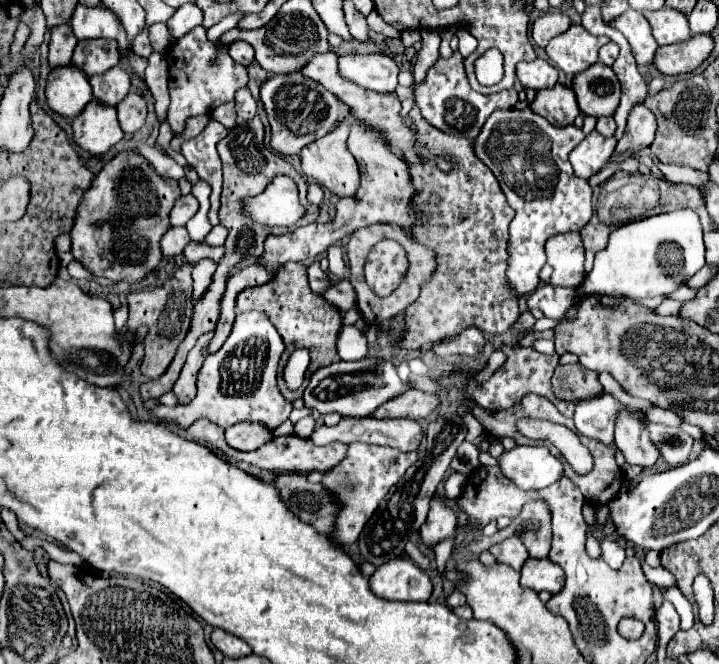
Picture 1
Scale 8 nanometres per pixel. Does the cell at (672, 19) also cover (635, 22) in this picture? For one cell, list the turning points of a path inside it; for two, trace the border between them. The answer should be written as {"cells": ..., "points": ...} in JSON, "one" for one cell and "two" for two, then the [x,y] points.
{"cells":"two","points":[[643,13],[643,15],[646,17],[647,23],[650,23],[652,34],[654,35],[654,38],[656,39],[656,42],[659,45]]}

